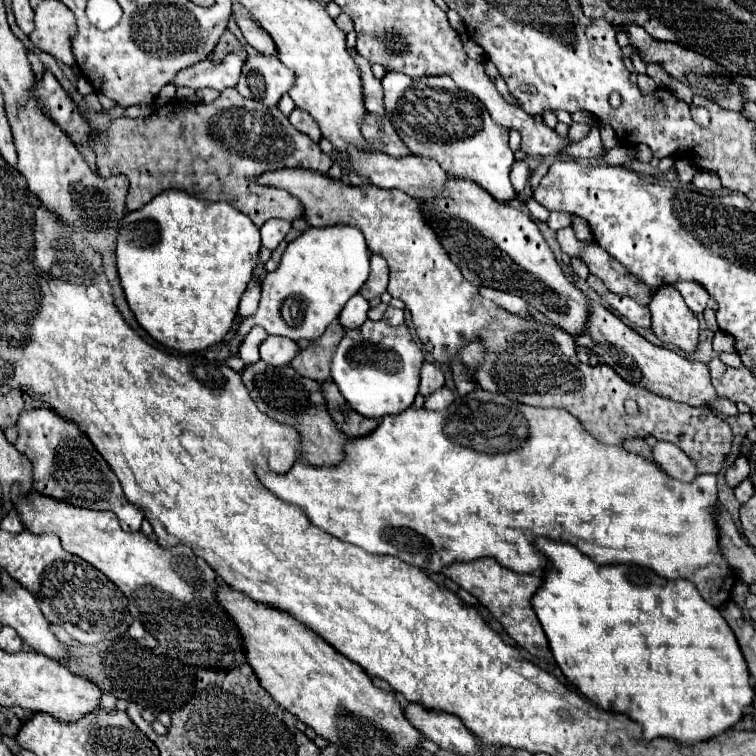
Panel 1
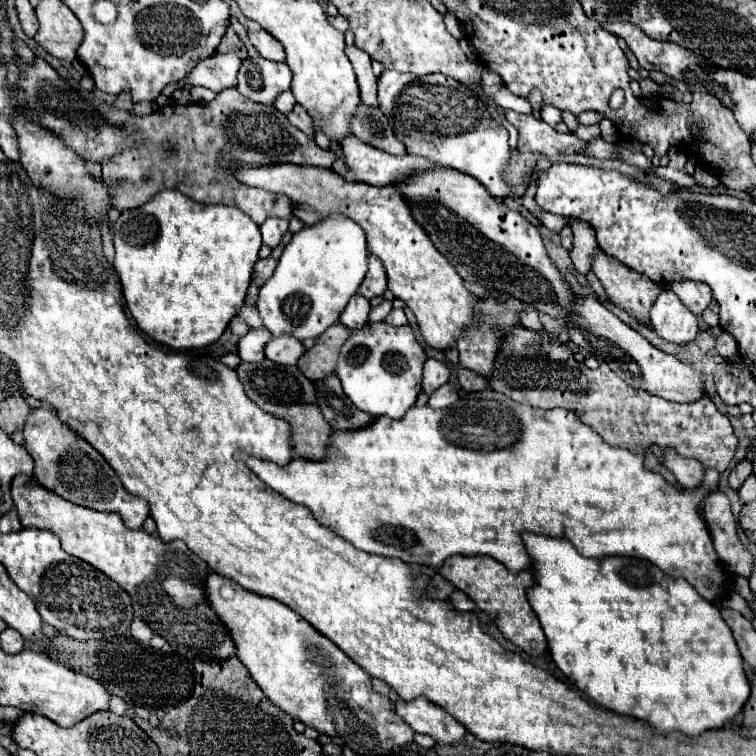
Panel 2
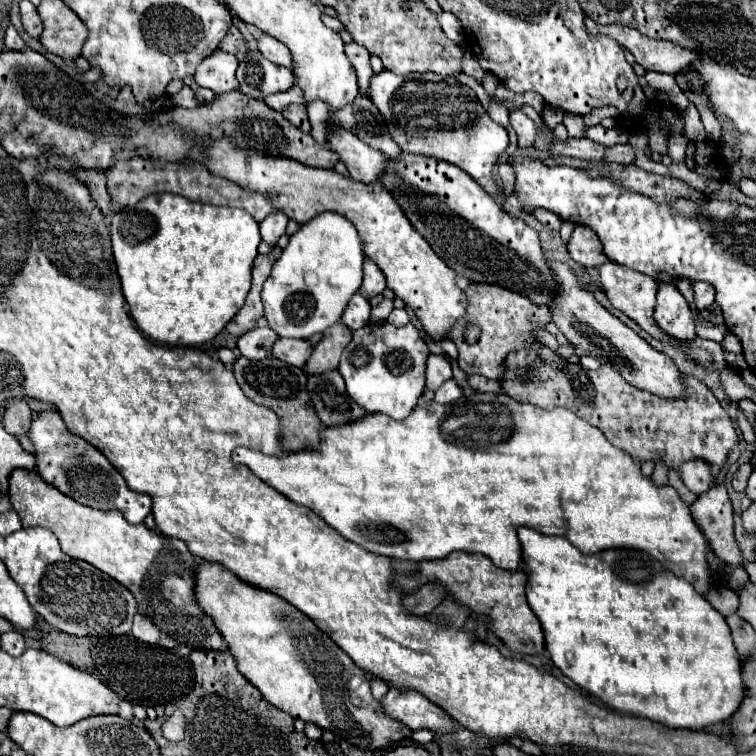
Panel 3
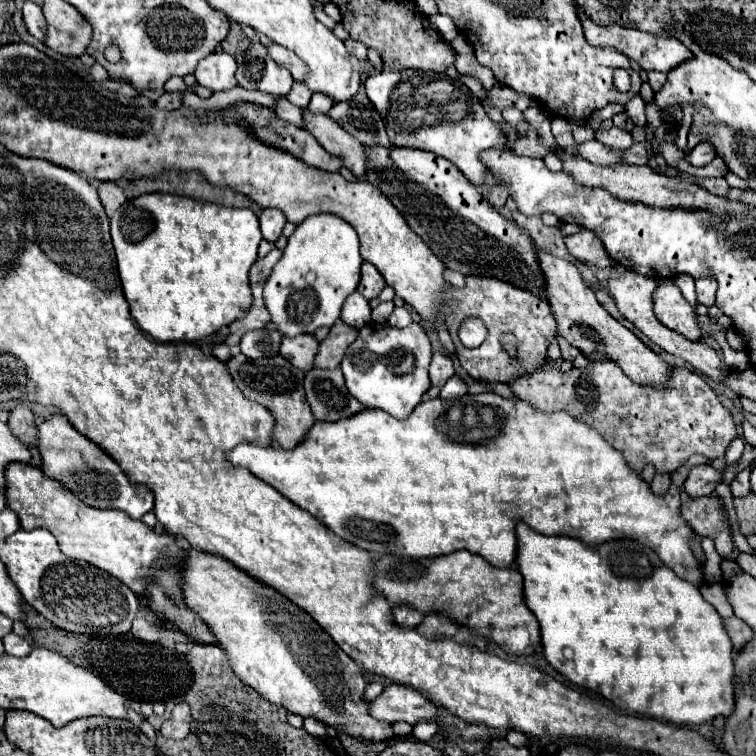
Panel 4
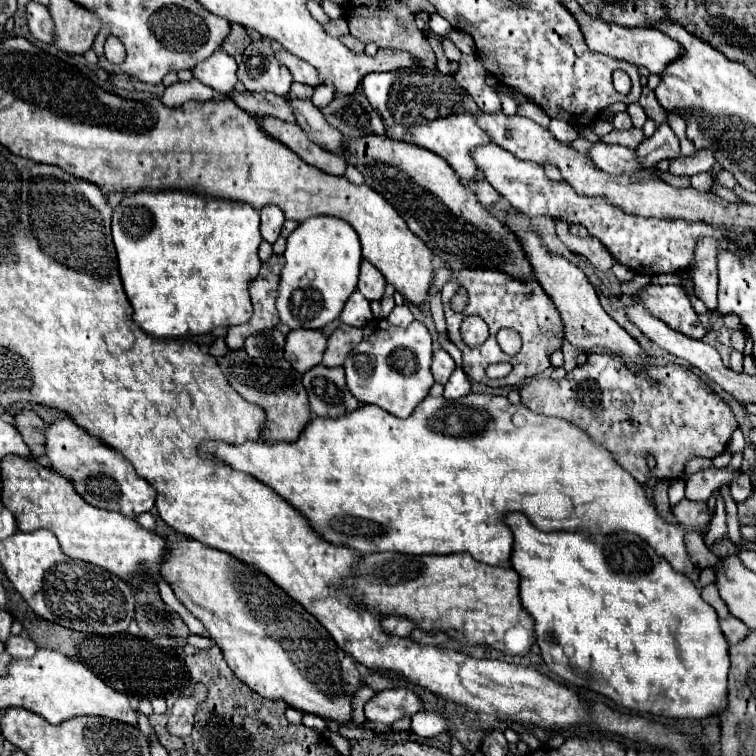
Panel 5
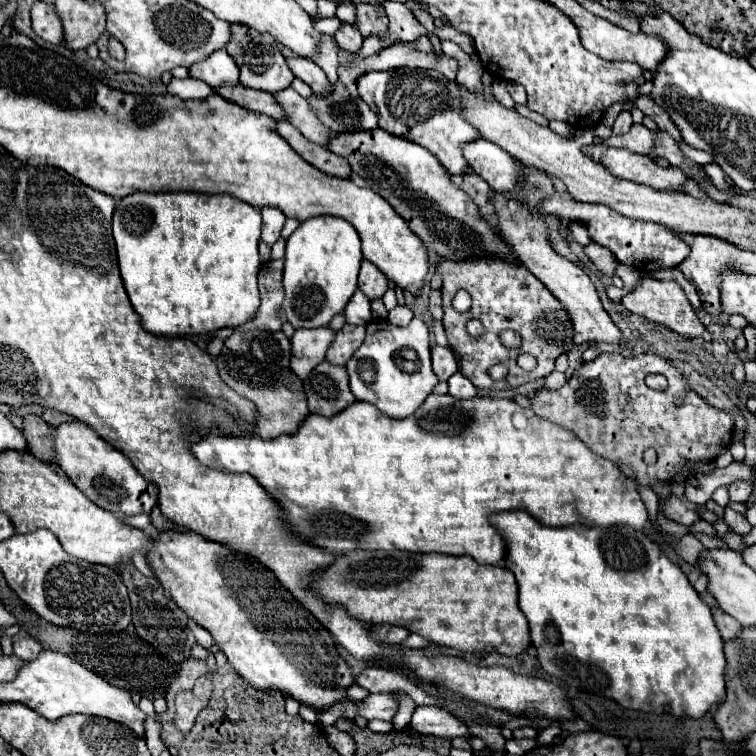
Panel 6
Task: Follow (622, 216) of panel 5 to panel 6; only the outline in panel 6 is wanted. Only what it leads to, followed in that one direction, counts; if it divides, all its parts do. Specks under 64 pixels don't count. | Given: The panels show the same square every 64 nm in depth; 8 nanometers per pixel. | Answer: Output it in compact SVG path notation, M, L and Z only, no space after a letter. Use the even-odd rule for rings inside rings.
M472 140L462 146L462 154L468 166L484 178L494 192L512 194L514 188L524 182L524 174L518 168L518 162L508 156L500 146L488 140ZM556 192L552 198L540 202L538 210L542 214L556 214L560 218L570 218L572 222L582 222L588 228L590 238L596 244L608 248L620 264L632 266L642 274L650 274L650 272L662 270L662 268L674 268L690 252L688 244L684 244L672 228L660 226L656 222L642 222L642 220L626 218L626 216L622 216L622 214L618 214L618 212L614 212L608 206L602 206L602 204L598 206L598 204L576 202L576 200L572 200L572 196L568 192L566 194Z

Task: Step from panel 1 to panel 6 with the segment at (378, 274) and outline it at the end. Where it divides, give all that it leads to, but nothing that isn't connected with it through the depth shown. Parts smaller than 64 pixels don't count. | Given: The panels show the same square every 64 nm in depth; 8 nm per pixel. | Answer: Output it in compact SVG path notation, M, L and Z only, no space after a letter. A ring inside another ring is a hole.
M362 260L362 270L360 270L360 278L358 278L358 288L370 298L382 298L384 292L388 290L388 278L370 262L370 260Z

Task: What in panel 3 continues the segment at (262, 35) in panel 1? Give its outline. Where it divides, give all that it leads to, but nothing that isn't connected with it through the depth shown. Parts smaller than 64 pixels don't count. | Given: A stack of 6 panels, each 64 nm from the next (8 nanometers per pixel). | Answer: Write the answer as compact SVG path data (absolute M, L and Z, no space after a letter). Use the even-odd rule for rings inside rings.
M262 34L262 36L258 38L258 50L262 52L264 58L268 58L268 60L280 64L280 66L286 66L286 68L294 70L290 50L288 50L284 44L280 44L276 38L268 38L266 34Z

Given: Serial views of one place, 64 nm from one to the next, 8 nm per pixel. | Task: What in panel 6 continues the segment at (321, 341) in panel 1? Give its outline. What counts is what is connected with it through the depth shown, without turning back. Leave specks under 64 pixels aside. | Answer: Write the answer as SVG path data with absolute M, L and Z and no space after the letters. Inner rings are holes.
M346 324L342 330L336 332L336 338L326 352L326 360L330 364L344 366L354 356L354 352L360 348L360 344L364 342L364 334L366 334L364 326Z

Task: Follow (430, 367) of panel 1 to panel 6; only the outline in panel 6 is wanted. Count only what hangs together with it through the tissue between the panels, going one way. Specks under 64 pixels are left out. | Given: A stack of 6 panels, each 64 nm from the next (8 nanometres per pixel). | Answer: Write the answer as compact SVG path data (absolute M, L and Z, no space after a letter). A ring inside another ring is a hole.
M448 346L432 348L432 364L434 364L434 372L440 380L448 380L452 374L458 372L458 362L454 358L454 352Z

